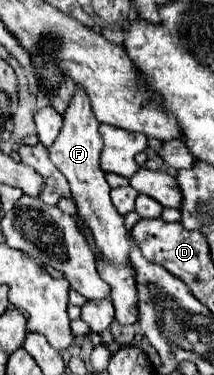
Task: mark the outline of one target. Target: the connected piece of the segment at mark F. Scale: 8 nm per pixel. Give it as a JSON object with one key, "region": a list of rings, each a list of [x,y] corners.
{"region":[[[77,90],[63,116],[61,134],[47,148],[47,154],[49,154],[49,160],[67,178],[67,182],[71,186],[71,196],[77,204],[77,218],[91,232],[95,246],[99,248],[99,256],[95,258],[97,270],[99,270],[99,276],[111,288],[115,320],[121,324],[135,324],[137,314],[139,314],[137,312],[137,280],[135,280],[135,270],[129,262],[129,250],[131,250],[133,242],[131,242],[129,230],[123,224],[123,216],[111,204],[111,198],[109,198],[111,188],[105,180],[105,172],[99,166],[101,148],[103,148],[103,140],[99,138],[99,122],[95,122],[95,116],[91,114],[87,94],[79,94],[79,90]]]}

